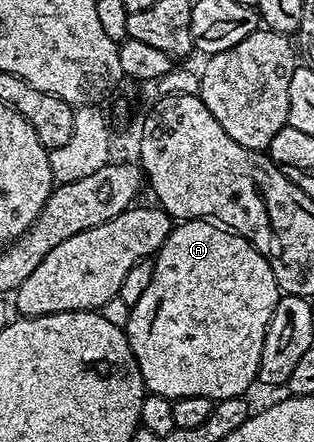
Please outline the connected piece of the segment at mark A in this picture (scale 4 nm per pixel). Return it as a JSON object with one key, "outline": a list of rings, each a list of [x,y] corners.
{"outline":[[[185,220],[176,223],[170,234],[165,238],[163,245],[153,257],[155,269],[153,270],[153,282],[149,282],[145,294],[137,298],[137,302],[131,305],[131,316],[127,320],[125,329],[127,340],[131,343],[133,354],[137,358],[137,366],[141,370],[144,389],[150,395],[163,396],[172,402],[186,396],[200,396],[209,398],[213,402],[228,400],[234,396],[246,397],[251,383],[256,383],[261,362],[261,350],[265,346],[265,334],[269,330],[269,322],[273,318],[273,310],[280,298],[277,278],[273,278],[273,270],[269,262],[263,257],[254,244],[250,244],[244,236],[239,236],[229,228],[222,227],[209,220]]]}

